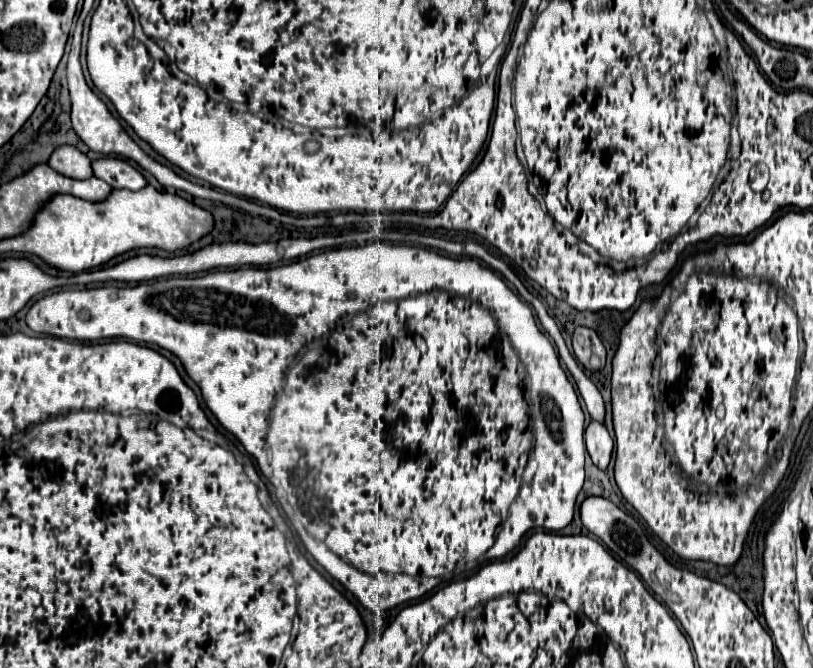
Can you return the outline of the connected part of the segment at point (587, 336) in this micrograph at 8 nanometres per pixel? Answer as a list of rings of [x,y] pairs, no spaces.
[[[578,326],[572,334],[572,348],[574,354],[578,358],[578,362],[586,368],[586,370],[602,370],[606,364],[606,348],[600,342],[598,334],[592,328],[586,326]]]

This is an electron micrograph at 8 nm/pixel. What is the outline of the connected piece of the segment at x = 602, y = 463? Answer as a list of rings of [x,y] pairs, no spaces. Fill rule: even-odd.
[[[592,420],[586,428],[586,446],[590,452],[592,462],[598,468],[606,468],[610,464],[610,456],[612,456],[612,448],[614,448],[614,440],[608,434],[608,430],[604,428],[604,424]]]

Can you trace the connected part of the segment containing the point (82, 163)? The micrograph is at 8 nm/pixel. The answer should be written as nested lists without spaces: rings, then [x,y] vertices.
[[[58,146],[50,160],[48,160],[50,168],[54,168],[56,172],[68,176],[68,178],[76,178],[76,180],[84,180],[92,176],[92,168],[90,168],[90,160],[86,154],[82,154],[78,148],[74,146]]]

